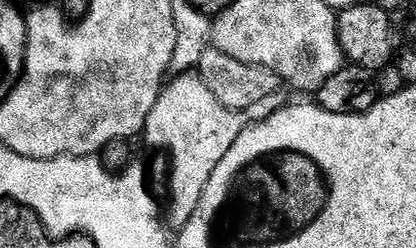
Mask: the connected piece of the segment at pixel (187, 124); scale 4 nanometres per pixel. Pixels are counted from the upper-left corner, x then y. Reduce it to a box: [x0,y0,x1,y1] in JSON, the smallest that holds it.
[142,72,286,231]

